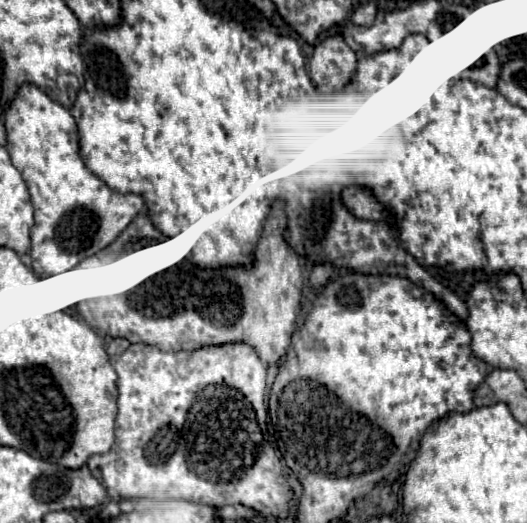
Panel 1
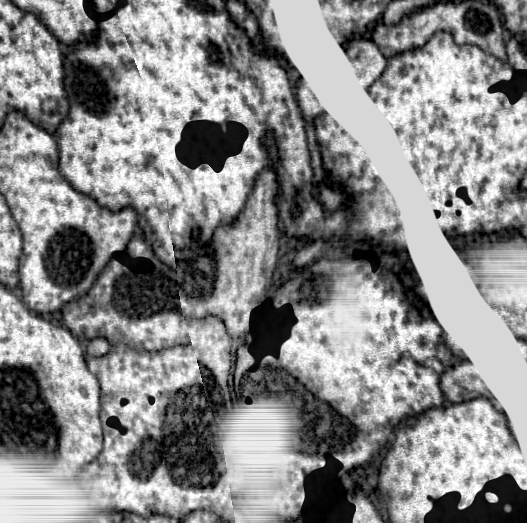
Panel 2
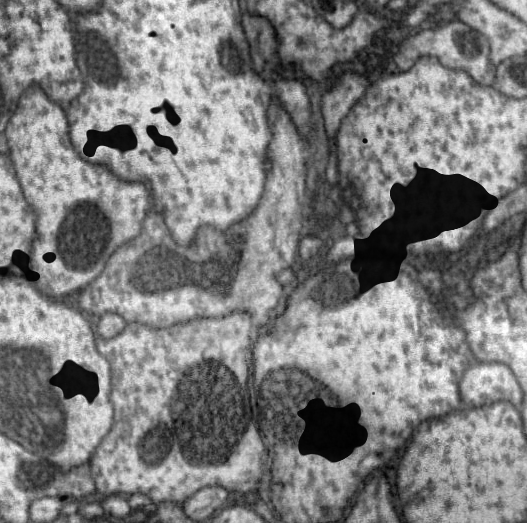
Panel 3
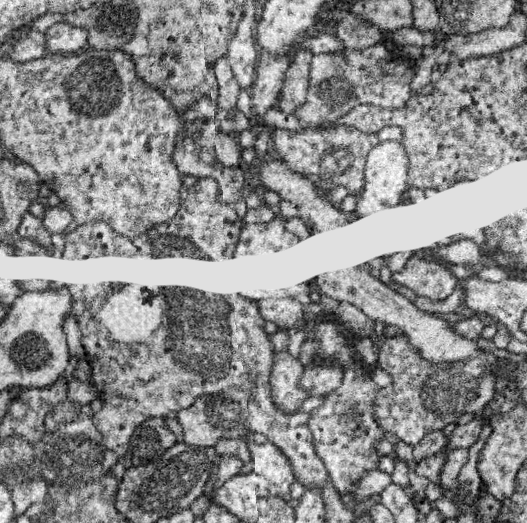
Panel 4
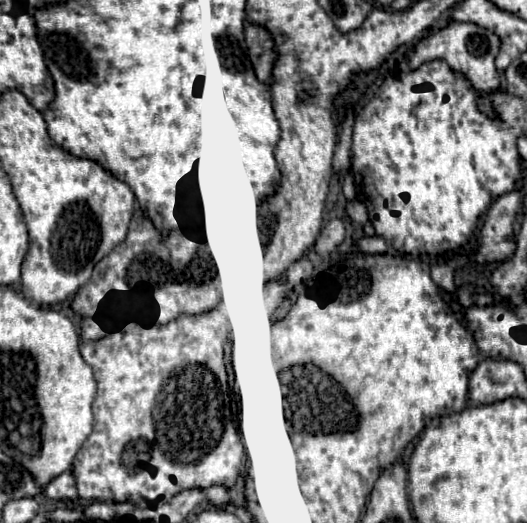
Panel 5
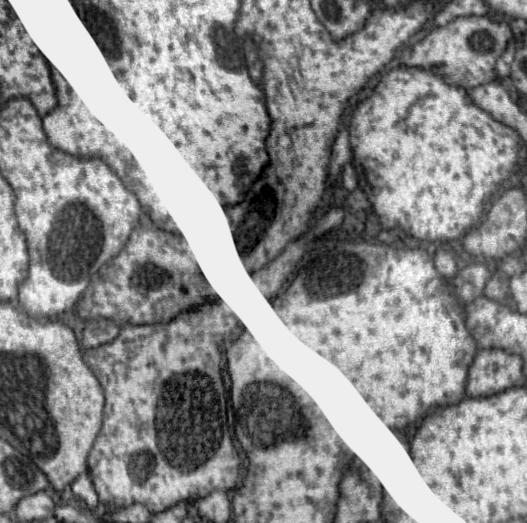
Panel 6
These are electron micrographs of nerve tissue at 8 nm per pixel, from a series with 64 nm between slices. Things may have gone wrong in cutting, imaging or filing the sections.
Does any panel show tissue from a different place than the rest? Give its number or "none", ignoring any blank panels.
4

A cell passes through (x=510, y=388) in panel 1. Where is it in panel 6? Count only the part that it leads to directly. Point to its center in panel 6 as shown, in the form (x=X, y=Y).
(x=492, y=371)

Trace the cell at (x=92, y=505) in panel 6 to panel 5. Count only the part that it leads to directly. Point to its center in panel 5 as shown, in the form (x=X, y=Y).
(x=63, y=488)

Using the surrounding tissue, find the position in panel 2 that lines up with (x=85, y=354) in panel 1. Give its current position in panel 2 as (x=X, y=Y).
(x=65, y=357)

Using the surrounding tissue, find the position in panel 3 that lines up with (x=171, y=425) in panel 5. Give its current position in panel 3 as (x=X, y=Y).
(x=188, y=421)

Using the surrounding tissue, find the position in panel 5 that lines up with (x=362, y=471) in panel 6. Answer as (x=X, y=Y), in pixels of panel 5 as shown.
(x=392, y=455)

